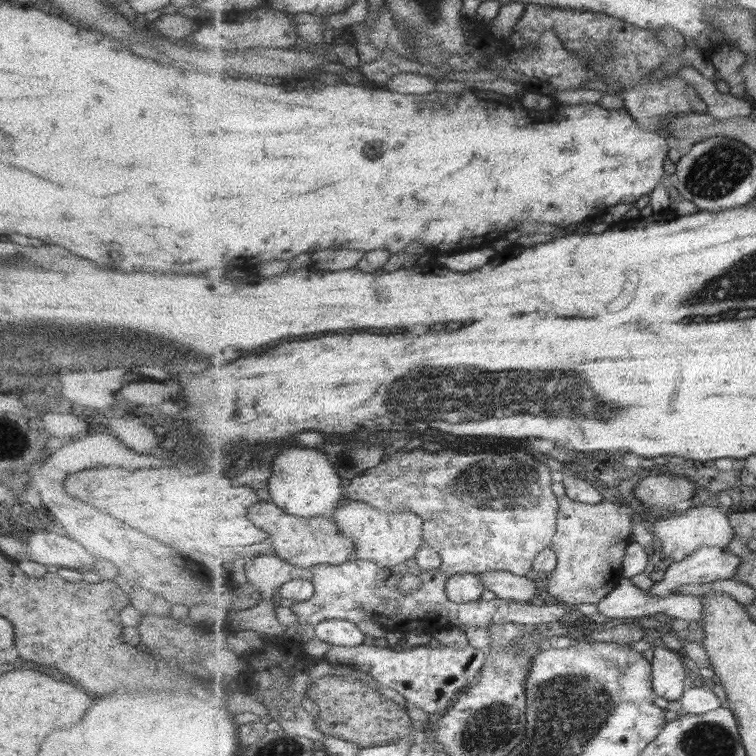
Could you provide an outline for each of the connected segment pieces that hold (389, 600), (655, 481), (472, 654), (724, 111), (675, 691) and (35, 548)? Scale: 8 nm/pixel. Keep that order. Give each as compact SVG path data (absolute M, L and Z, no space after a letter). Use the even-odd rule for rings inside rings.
M351 558L345 564L319 565L311 569L313 582L316 586L315 594L307 602L291 605L292 612L296 615L298 624L308 624L313 631L316 626L327 619L345 619L355 624L370 620L378 623L385 631L400 631L407 633L410 630L433 634L443 634L452 626L460 628L462 624L476 627L491 627L497 624L513 623L538 626L550 624L566 618L571 612L571 606L560 604L545 605L541 602L517 602L495 597L490 601L475 601L457 603L448 599L446 584L449 576L440 572L440 569L425 572L417 565L416 559L407 561L405 565L382 568L377 563L369 560ZM407 573L420 576L424 583L413 594L403 594L398 589L401 577Z
M674 475L647 476L634 488L634 497L646 508L650 508L649 517L659 513L673 511L677 502L692 502L695 483L687 477Z
M362 644L356 647L332 645L322 660L331 666L336 662L345 666L370 666L367 673L373 676L374 680L394 688L407 702L428 714L453 706L454 702L459 700L459 690L467 684L475 684L487 657L485 651L470 645L455 649L442 645L430 648L424 644L413 648L404 647L396 652L387 646L380 648Z
M683 66L677 72L677 75L692 84L708 104L708 112L716 119L725 120L733 117L746 117L751 114L749 99L727 95L719 92L715 81L705 78L699 70L691 66Z
M664 646L653 649L653 688L667 701L681 701L694 681L693 670L679 653Z
M40 529L27 538L26 551L19 559L47 566L86 570L95 562L78 542L54 532Z

